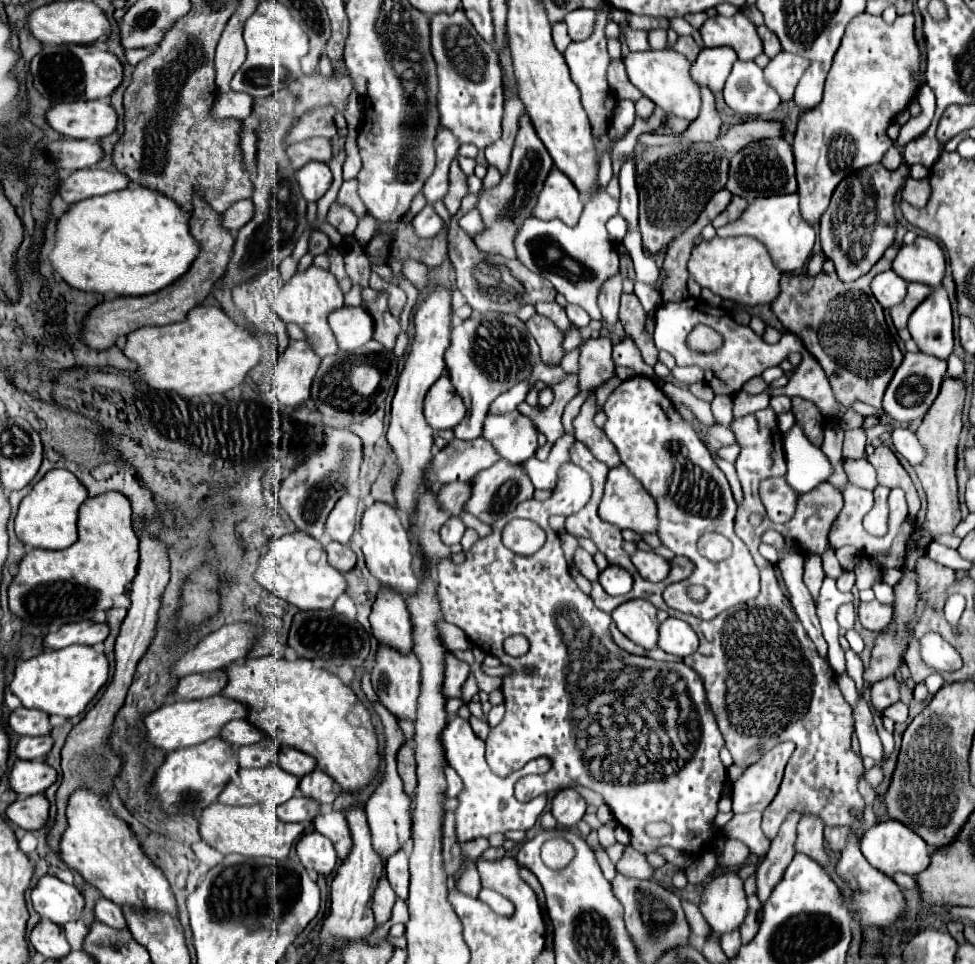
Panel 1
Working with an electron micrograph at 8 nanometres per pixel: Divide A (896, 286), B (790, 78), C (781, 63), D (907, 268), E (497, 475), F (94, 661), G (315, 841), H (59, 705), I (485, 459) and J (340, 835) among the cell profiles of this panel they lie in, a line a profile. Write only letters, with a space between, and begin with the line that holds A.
A
B C
D
E
F H
G
I
J

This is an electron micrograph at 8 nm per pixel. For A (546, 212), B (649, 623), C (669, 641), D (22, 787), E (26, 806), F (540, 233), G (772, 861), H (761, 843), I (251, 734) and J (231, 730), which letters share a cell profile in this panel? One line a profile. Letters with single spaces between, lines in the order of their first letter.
A
B
C
D
E
F
G
H
I J

